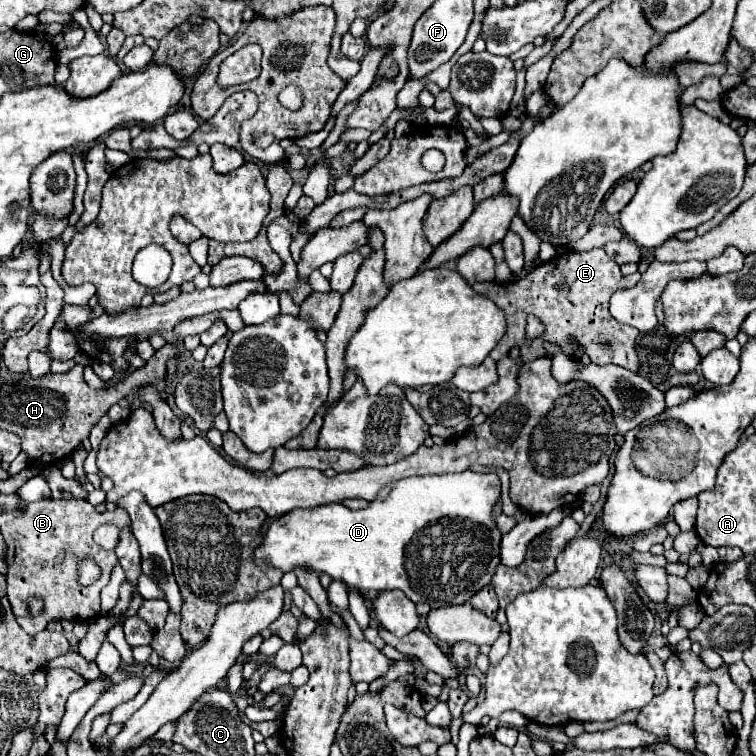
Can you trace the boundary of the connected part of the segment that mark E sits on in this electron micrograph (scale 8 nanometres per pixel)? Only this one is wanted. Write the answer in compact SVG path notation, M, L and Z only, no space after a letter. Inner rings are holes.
M592 249L588 253L562 253L550 259L548 263L538 265L522 279L512 279L508 283L476 283L472 289L476 293L492 299L498 309L504 309L506 317L506 333L500 343L492 349L490 357L500 361L512 345L520 345L520 355L526 361L542 357L542 341L550 341L560 345L566 353L570 351L568 337L576 337L592 363L616 363L630 371L638 371L638 357L636 357L636 337L638 329L630 325L618 323L610 315L610 297L620 289L630 289L640 281L640 273L622 275L620 267L606 255L604 249ZM534 315L544 325L544 333L536 339L526 339L526 319Z

